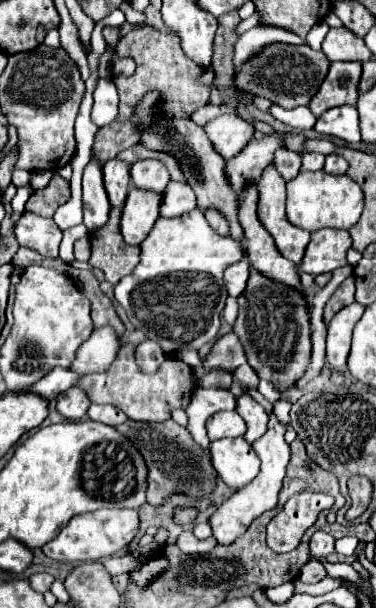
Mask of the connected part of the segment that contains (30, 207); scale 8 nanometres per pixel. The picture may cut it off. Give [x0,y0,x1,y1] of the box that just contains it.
[26,174,70,216]

